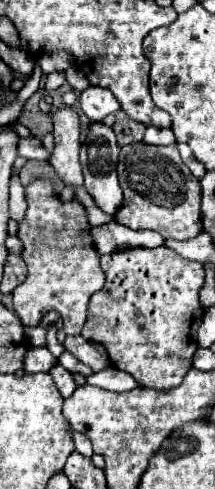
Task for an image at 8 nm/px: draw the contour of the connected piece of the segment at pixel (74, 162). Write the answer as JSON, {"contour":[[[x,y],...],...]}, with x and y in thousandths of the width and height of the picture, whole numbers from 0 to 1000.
{"contour":[[[279,221],[251,233],[251,286],[260,286],[260,303],[242,311],[233,335],[251,339],[260,356],[298,368],[298,376],[353,389],[363,380],[391,376],[391,364],[363,327],[372,245],[344,225]]]}

